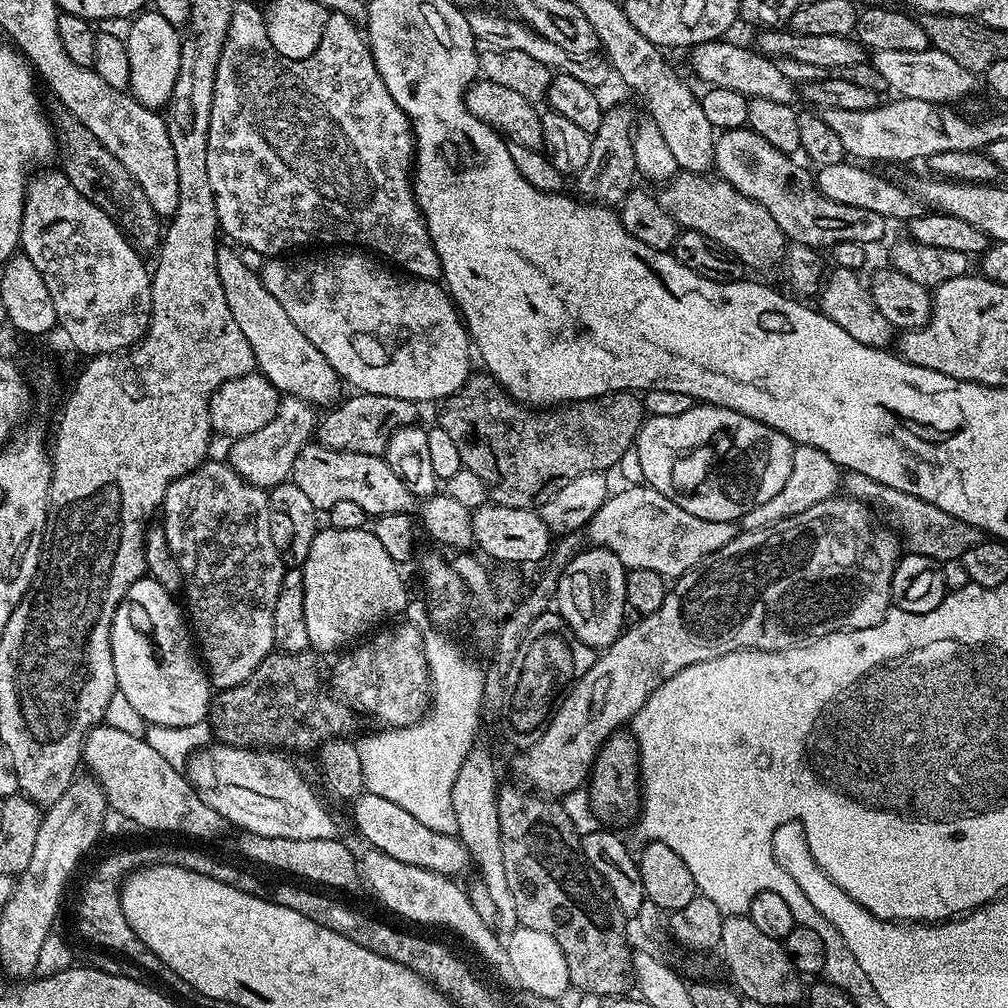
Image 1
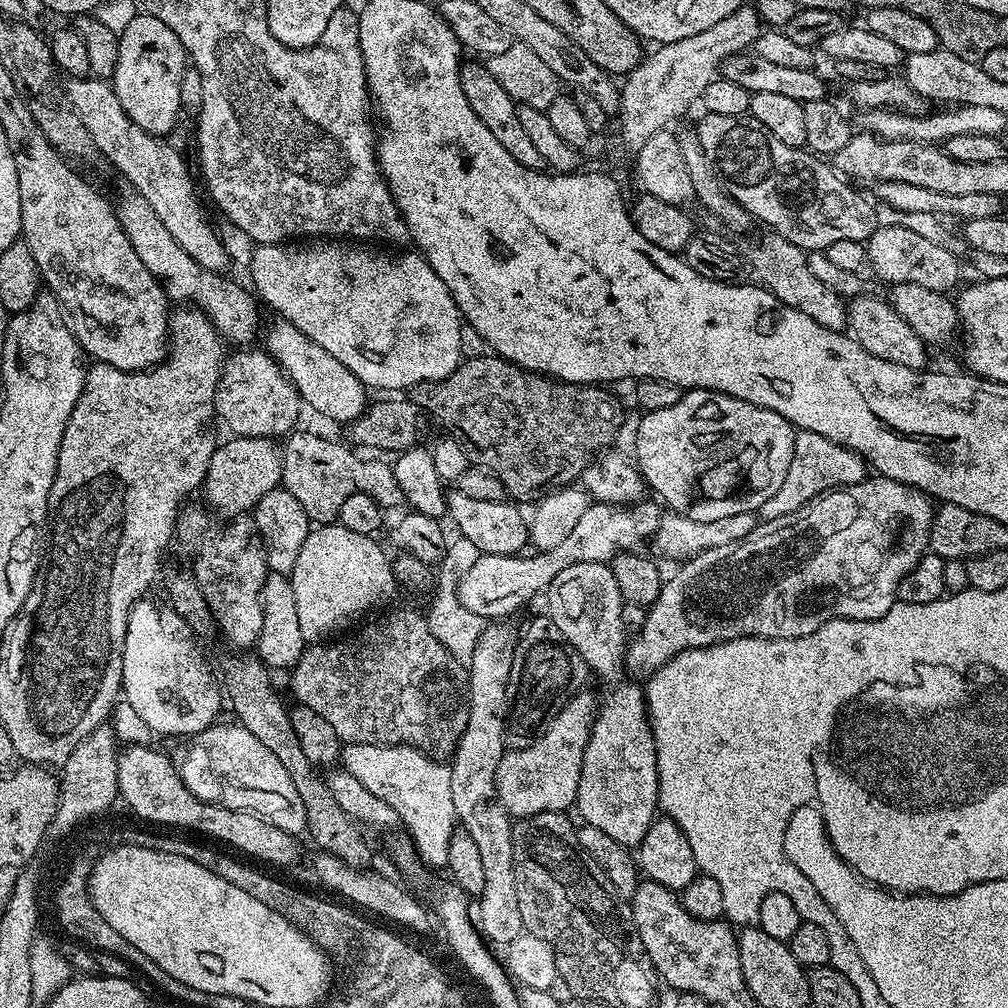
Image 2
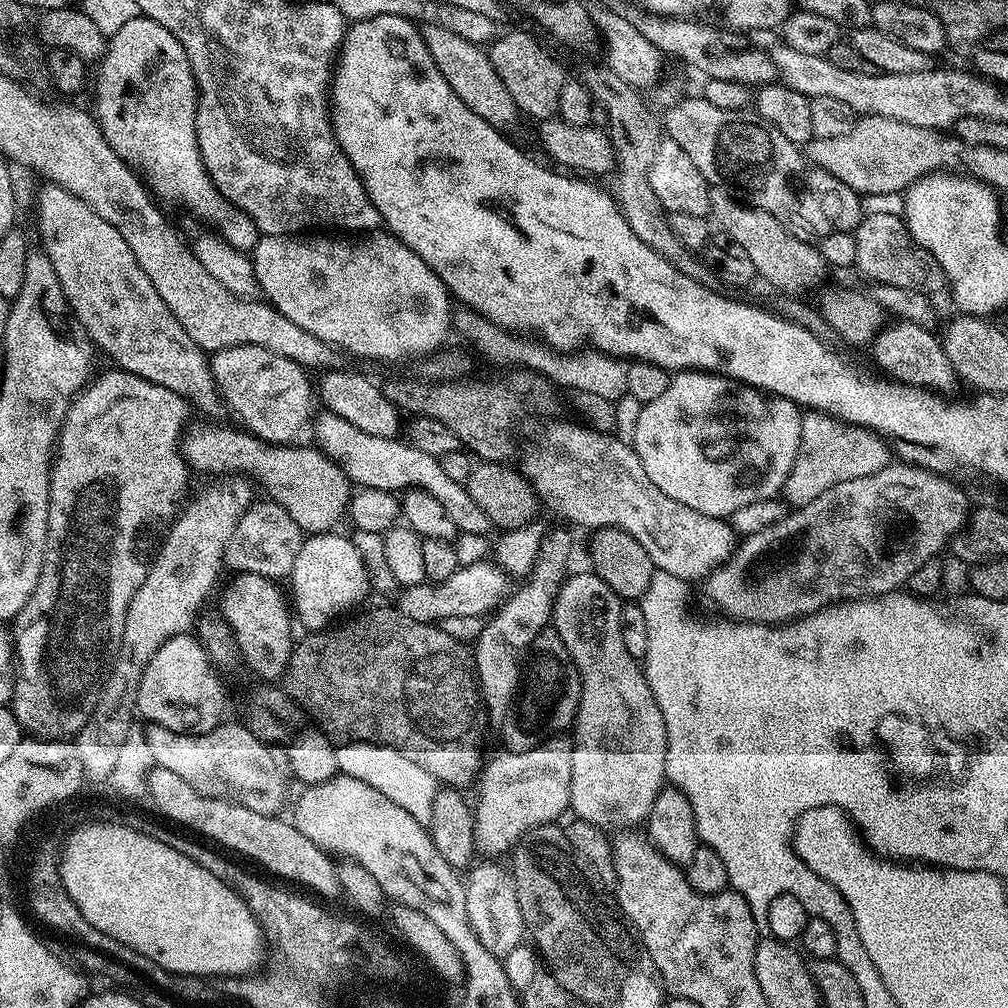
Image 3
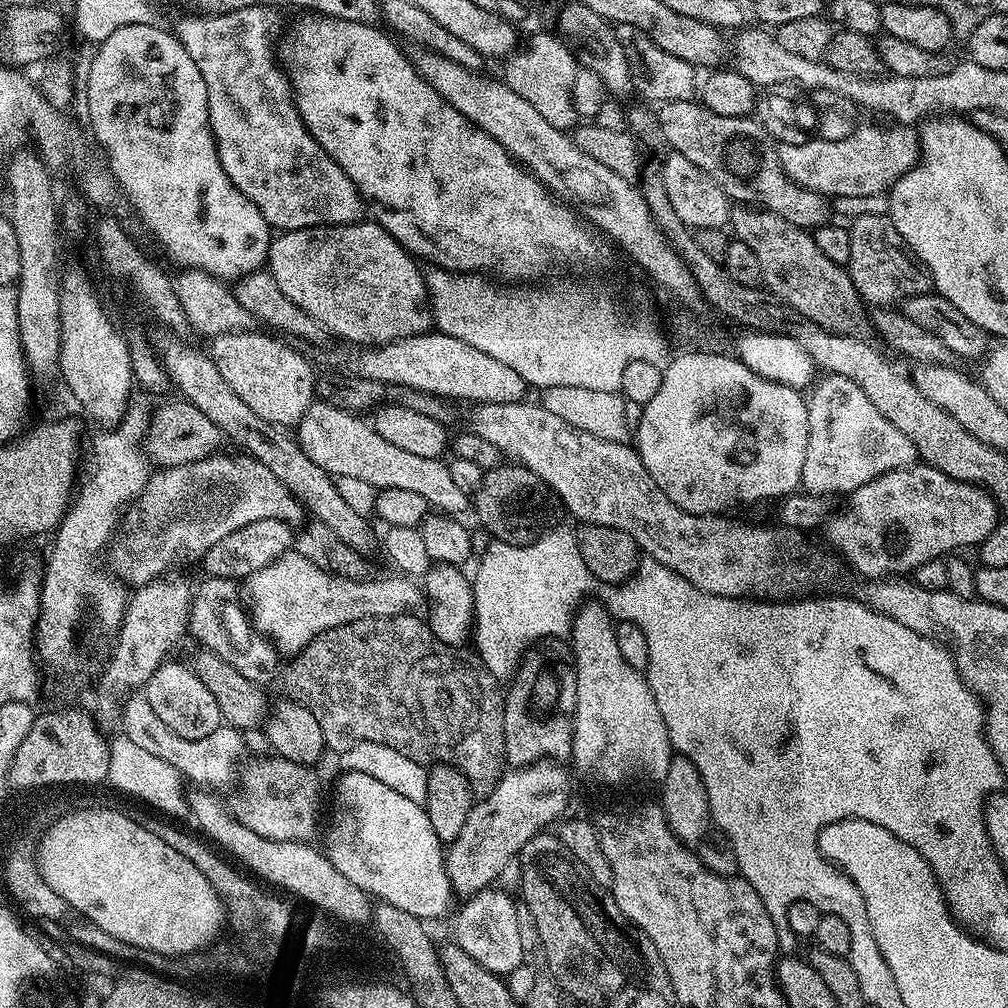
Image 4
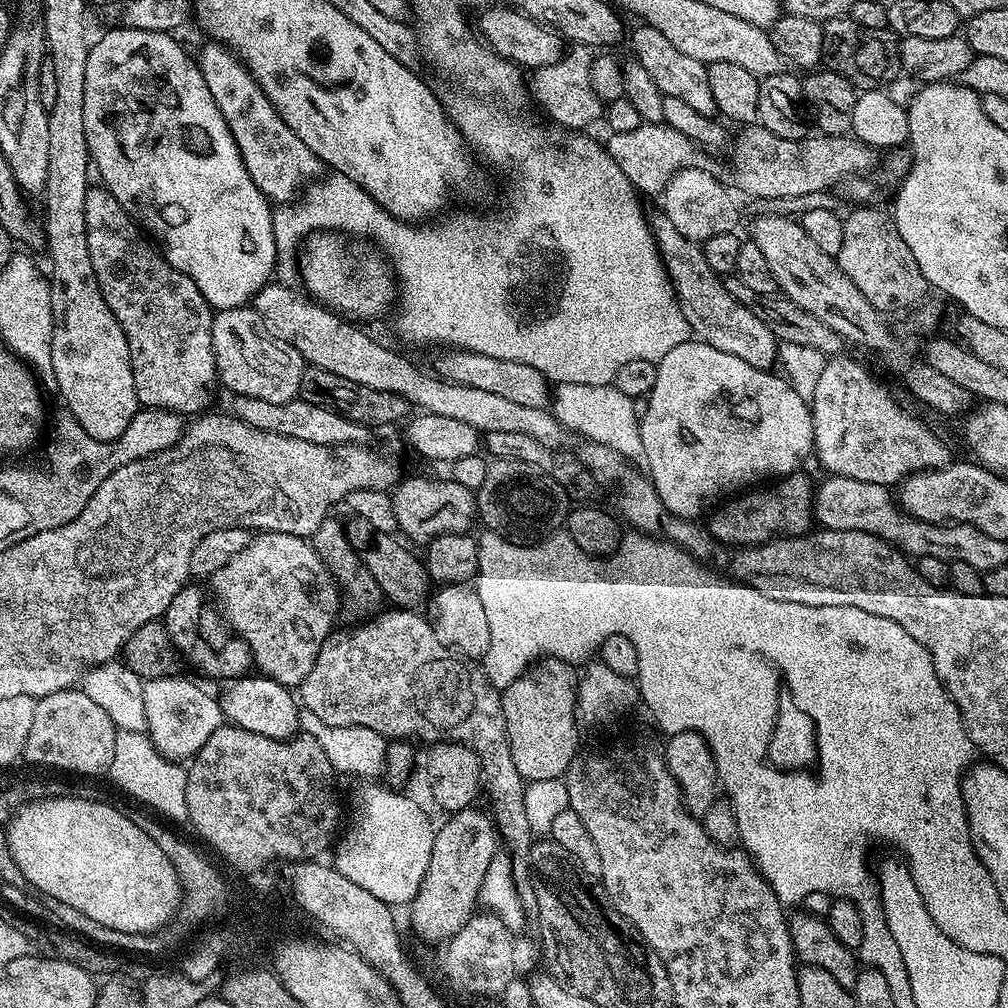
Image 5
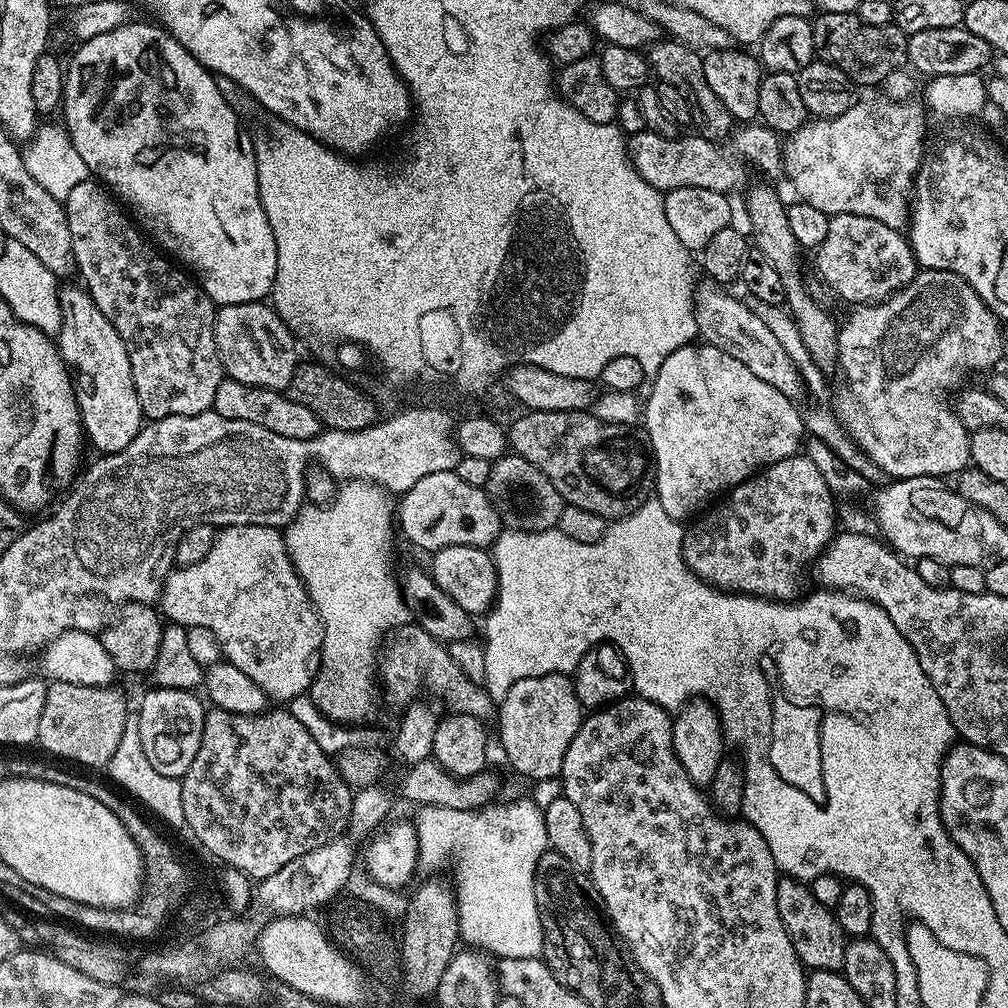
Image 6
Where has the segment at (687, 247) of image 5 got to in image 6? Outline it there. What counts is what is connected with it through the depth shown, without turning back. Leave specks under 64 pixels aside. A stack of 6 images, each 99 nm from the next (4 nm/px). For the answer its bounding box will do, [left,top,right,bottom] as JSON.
[694,280,804,399]

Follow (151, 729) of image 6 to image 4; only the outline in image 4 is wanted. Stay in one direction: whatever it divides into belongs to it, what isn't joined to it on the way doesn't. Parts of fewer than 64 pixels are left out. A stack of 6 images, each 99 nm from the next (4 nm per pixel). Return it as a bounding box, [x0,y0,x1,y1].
[142,663,221,740]

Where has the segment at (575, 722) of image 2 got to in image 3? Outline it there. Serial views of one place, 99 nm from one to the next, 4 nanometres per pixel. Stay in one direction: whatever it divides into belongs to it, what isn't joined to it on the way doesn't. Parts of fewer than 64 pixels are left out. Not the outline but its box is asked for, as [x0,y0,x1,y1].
[472,738,572,858]

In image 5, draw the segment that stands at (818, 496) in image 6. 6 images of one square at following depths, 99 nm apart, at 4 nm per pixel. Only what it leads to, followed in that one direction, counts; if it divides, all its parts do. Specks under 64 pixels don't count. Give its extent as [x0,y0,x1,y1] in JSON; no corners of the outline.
[706,474,814,546]

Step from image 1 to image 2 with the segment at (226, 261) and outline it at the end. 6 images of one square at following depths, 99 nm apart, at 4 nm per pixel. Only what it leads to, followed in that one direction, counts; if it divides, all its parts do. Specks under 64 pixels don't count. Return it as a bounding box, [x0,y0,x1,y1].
[263,318,366,426]

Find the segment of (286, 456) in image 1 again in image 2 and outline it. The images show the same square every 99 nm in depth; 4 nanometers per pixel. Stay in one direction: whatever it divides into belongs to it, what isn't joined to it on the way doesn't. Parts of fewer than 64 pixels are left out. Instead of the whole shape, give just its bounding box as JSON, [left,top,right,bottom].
[202,436,281,518]

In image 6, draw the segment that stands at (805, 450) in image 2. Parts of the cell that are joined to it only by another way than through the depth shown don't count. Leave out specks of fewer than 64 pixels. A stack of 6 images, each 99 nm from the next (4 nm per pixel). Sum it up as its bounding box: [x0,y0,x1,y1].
[834,268,1004,478]

